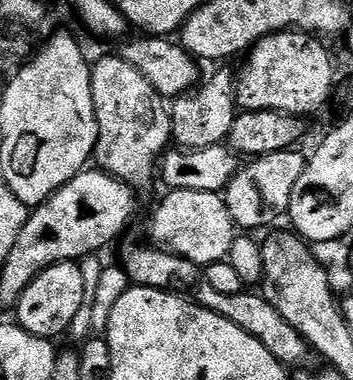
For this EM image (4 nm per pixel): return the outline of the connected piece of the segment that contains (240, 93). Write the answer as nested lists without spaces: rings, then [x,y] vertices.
[[[299,30],[275,32],[259,40],[247,53],[240,76],[238,72],[234,84],[237,105],[245,112],[287,112],[301,118],[322,111],[332,96],[332,83],[336,80],[332,56],[323,42]]]

